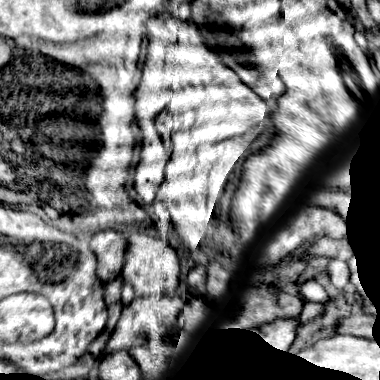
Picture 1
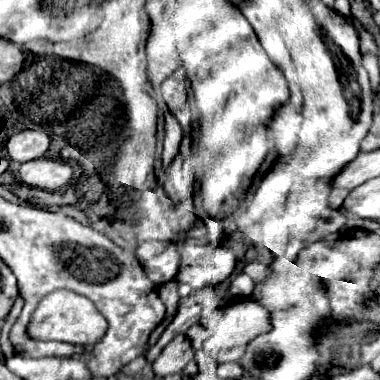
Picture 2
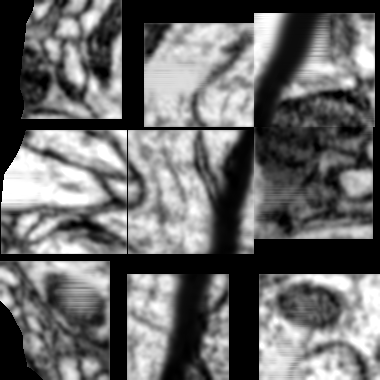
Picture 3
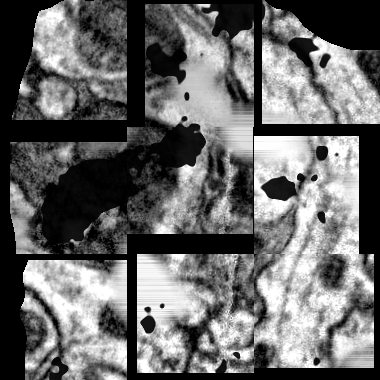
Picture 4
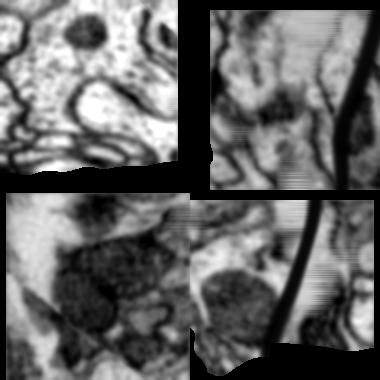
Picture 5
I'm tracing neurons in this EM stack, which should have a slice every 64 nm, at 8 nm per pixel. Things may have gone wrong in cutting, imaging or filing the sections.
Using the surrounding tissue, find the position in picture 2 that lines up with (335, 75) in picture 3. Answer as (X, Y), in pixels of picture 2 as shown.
(47, 38)

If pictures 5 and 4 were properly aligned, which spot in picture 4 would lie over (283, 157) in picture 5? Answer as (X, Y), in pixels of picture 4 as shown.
(348, 232)

